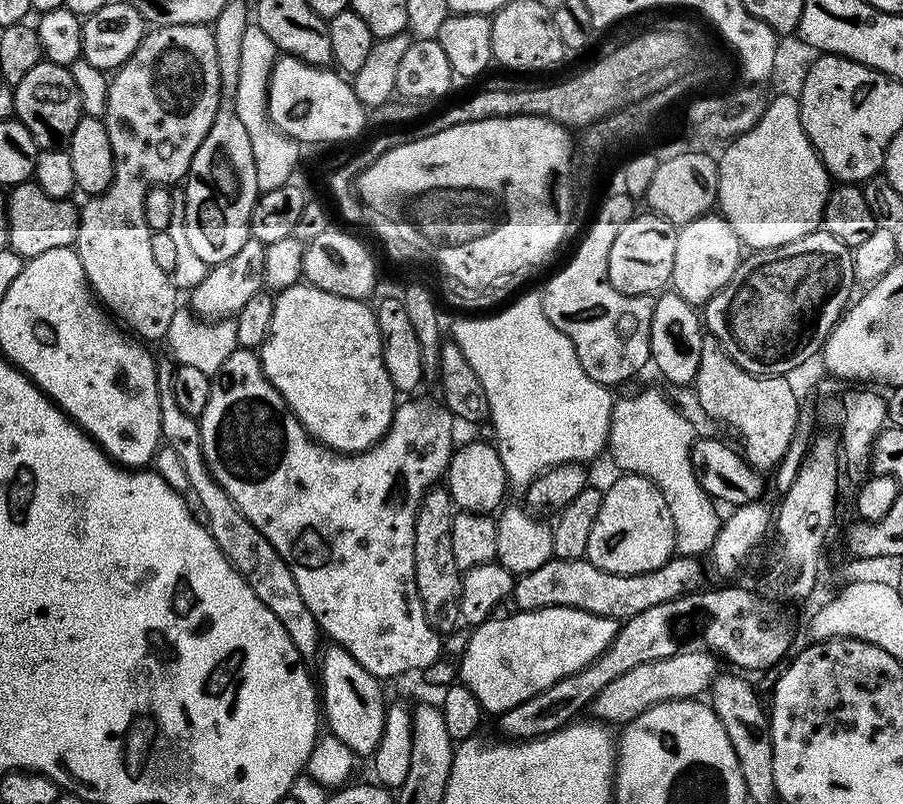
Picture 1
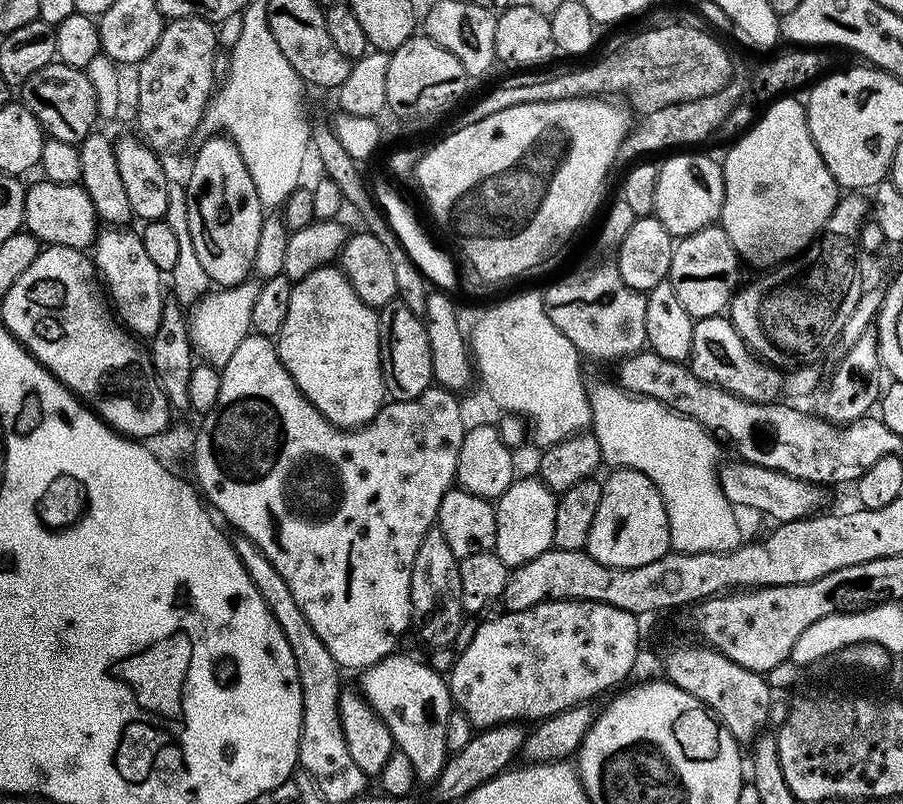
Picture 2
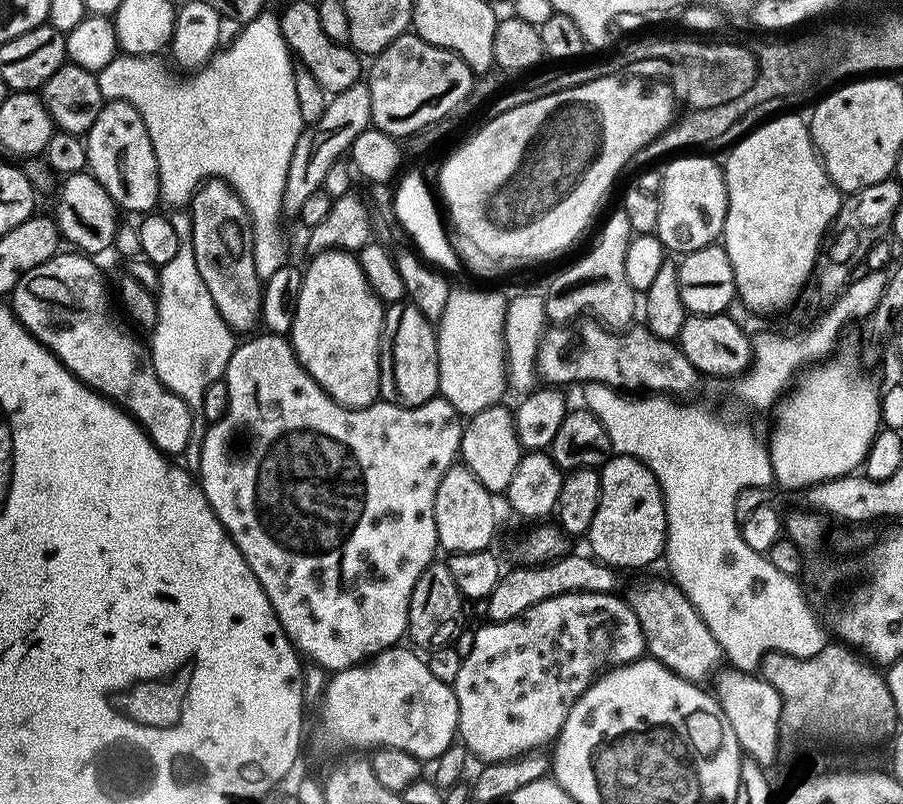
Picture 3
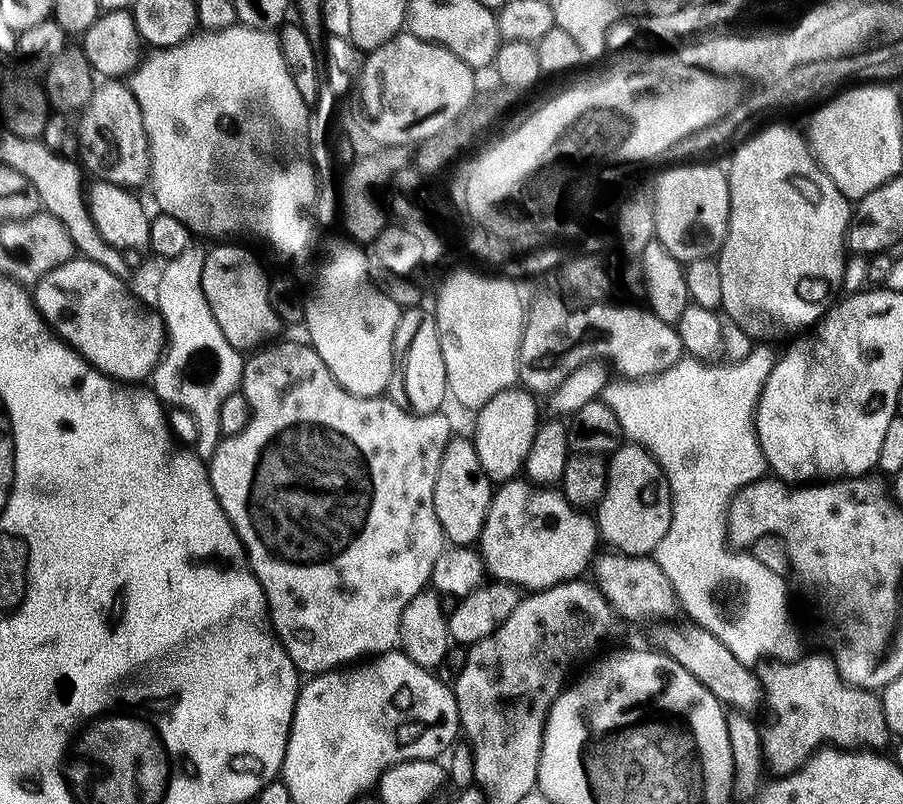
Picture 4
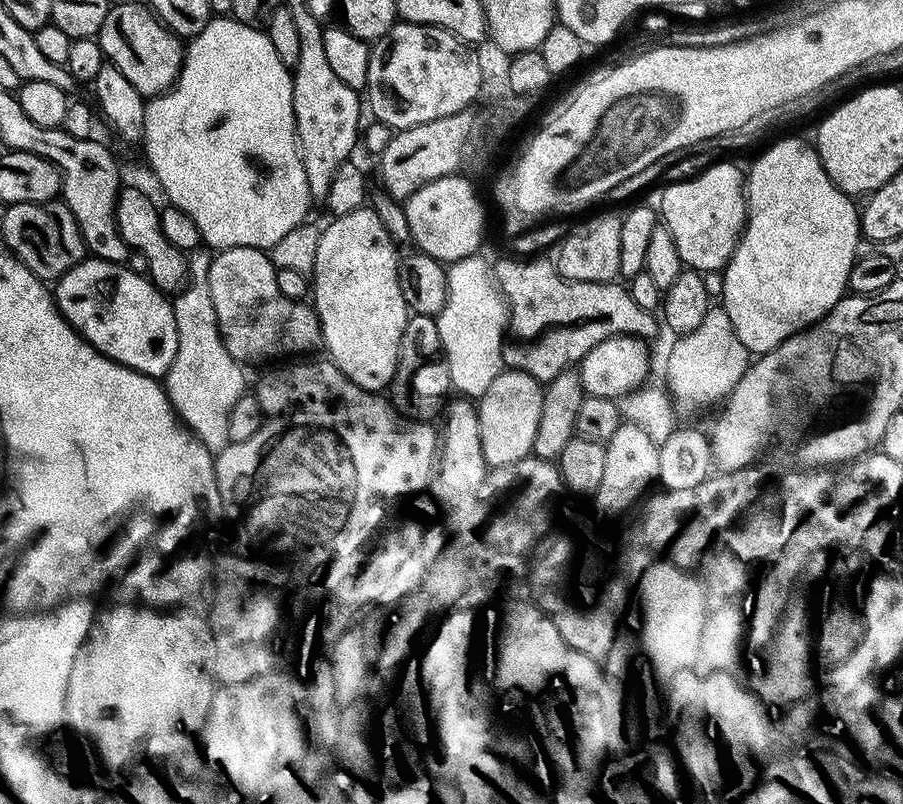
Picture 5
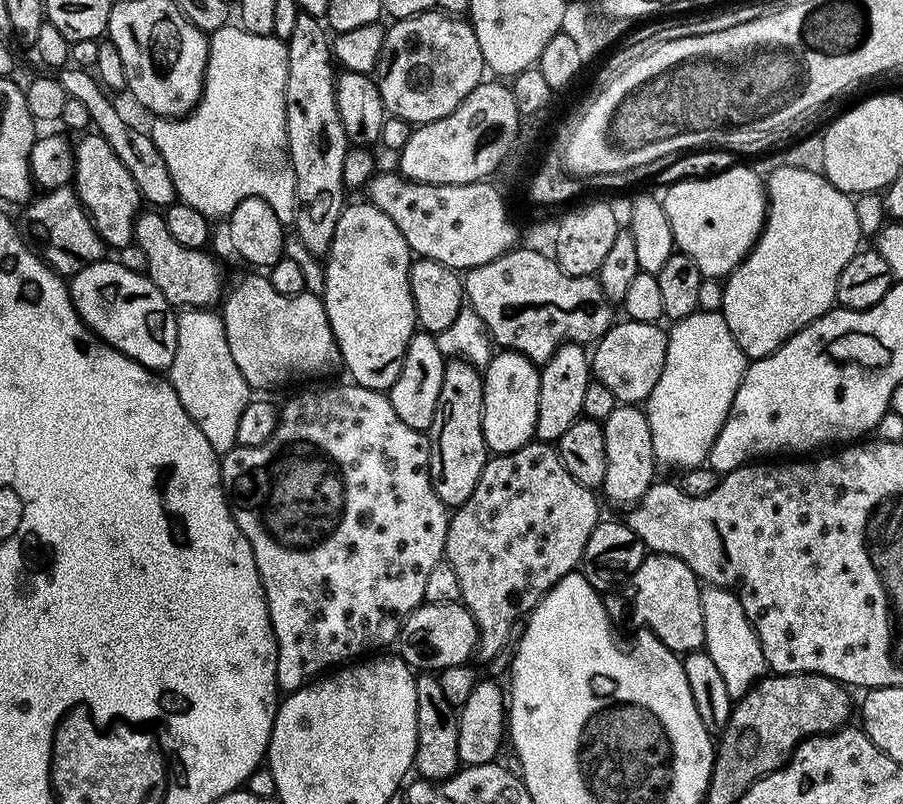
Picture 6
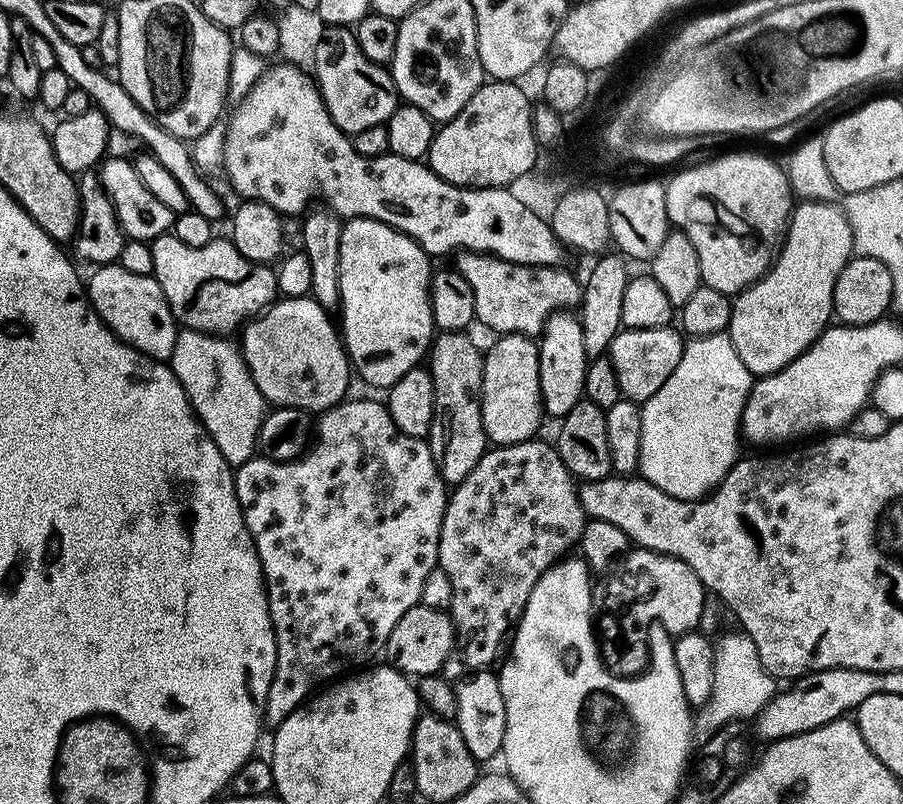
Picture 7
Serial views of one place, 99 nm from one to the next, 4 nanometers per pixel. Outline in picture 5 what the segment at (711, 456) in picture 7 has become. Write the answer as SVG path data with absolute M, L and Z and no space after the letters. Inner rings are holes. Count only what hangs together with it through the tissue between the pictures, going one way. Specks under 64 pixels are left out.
M718 304L709 307L698 329L677 337L674 342L666 360L664 384L679 409L698 410L718 400L723 401L741 380L752 361L752 354L734 333L729 315Z

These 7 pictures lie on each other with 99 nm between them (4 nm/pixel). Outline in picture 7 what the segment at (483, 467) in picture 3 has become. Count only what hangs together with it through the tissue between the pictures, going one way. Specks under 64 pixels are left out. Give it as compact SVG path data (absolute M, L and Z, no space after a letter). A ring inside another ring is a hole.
M507 334L496 338L492 349L484 352L484 377L482 378L482 422L484 432L493 445L517 444L523 440L531 440L537 435L536 427L542 417L540 403L540 383L538 382L538 358L540 350L537 341L531 336L510 336Z

